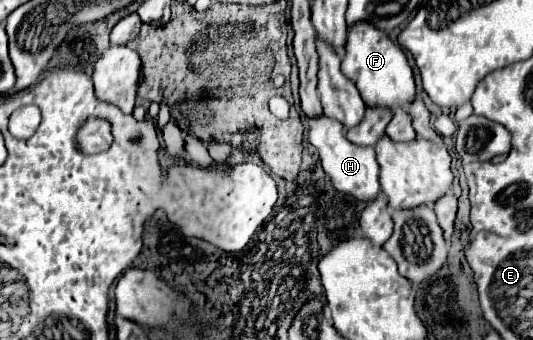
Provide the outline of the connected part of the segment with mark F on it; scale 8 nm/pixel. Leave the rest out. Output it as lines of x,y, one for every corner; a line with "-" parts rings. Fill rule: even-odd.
357,22
349,28
345,54
341,58
341,70
347,78
351,78
361,98
367,106
407,106
415,98
415,82
413,72
407,62
405,52
393,44
393,40
379,28
371,26
371,22

